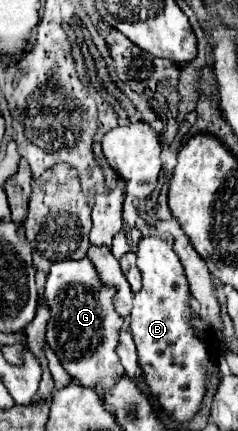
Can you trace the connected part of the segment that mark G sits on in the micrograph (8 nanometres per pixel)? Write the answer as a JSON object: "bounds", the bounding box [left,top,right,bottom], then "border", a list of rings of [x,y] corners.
{"bounds":[46,258,124,396],"border":[[[88,258],[56,262],[48,272],[48,282],[46,282],[46,304],[50,306],[50,320],[46,328],[48,346],[54,350],[60,364],[74,378],[74,382],[86,388],[94,388],[100,396],[106,394],[124,376],[124,368],[116,354],[116,346],[120,342],[118,336],[124,318],[114,308],[114,296],[116,296],[116,288],[102,284],[100,274],[96,272],[94,264]]]}

